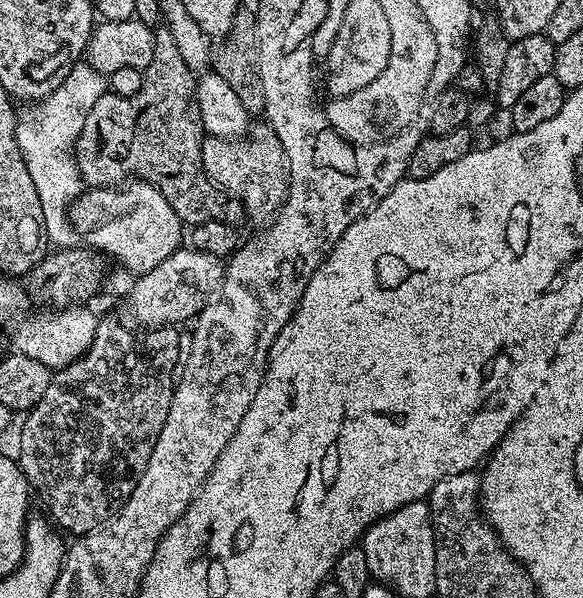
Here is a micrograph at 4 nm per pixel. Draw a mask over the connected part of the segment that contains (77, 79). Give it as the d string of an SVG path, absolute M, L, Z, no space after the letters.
M78 62L70 74L66 74L58 90L33 103L28 116L21 115L16 122L16 141L26 162L26 170L30 170L30 179L38 189L38 202L42 202L44 234L60 250L73 247L78 240L68 219L68 209L82 191L74 153L78 134L82 134L82 126L86 126L86 114L94 110L94 102L98 102L105 91L105 73L94 70L86 62Z

